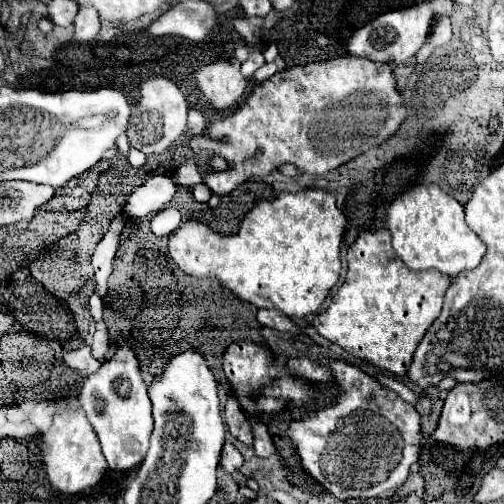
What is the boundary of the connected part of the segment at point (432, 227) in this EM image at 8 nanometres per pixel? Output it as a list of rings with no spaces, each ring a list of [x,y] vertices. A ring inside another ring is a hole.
[[[415,184],[397,196],[387,210],[387,228],[393,236],[393,250],[411,270],[435,268],[453,278],[461,270],[475,268],[485,254],[485,244],[465,222],[463,206],[437,184]]]

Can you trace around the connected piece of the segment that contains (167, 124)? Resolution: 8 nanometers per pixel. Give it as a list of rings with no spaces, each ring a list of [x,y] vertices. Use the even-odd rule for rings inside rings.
[[[151,78],[141,84],[141,100],[135,104],[129,128],[128,140],[133,148],[145,154],[161,154],[169,149],[173,142],[185,132],[187,124],[187,100],[181,90],[167,78]],[[167,144],[167,146],[165,146]]]

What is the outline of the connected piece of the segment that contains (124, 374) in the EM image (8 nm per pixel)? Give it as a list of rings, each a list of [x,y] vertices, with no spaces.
[[[125,338],[115,342],[116,351],[113,360],[107,360],[95,374],[83,380],[79,390],[79,404],[93,426],[103,456],[111,470],[131,470],[147,454],[149,436],[153,430],[153,416],[151,416],[151,402],[147,396],[147,384],[141,380],[139,364],[133,354],[133,343]]]

